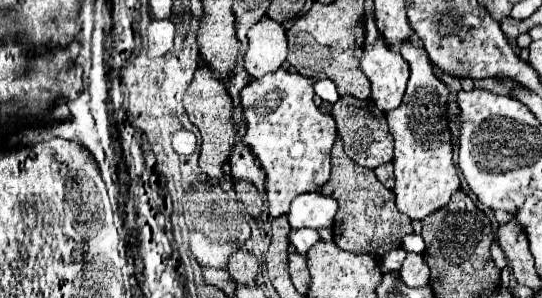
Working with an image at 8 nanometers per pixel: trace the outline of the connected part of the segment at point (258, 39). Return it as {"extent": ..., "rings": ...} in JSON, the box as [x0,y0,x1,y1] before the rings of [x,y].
{"extent":[242,17,286,79],"rings":[[[262,17],[248,29],[248,49],[242,59],[242,67],[254,79],[276,71],[286,61],[286,31],[280,23]]]}

